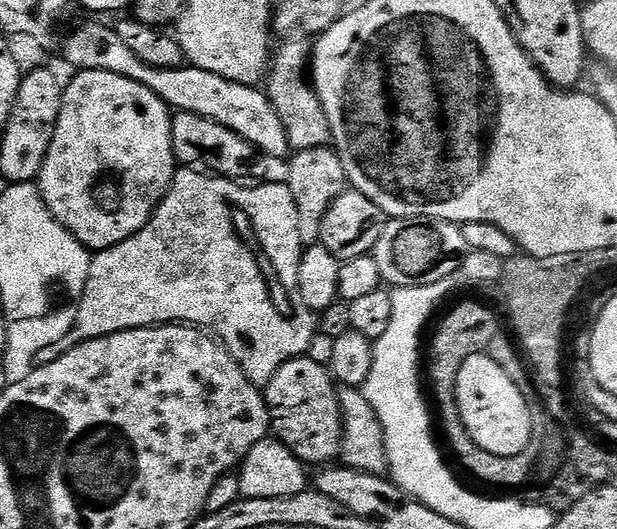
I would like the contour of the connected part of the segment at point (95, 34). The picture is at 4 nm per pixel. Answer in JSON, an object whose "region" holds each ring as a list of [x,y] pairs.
{"region":[[[84,24],[77,32],[70,33],[64,40],[64,56],[73,64],[73,69],[86,72],[102,70],[130,78],[158,94],[158,98],[162,98],[169,109],[210,118],[218,122],[218,126],[226,126],[226,130],[234,130],[234,134],[246,138],[246,142],[250,142],[257,153],[265,152],[276,160],[289,159],[286,126],[282,126],[282,118],[278,118],[278,110],[274,110],[267,91],[259,87],[230,82],[218,74],[210,74],[210,70],[191,66],[178,70],[158,70],[146,66],[146,62],[136,57],[124,45],[122,38],[118,38],[115,27],[108,25],[107,28],[104,24]]]}

